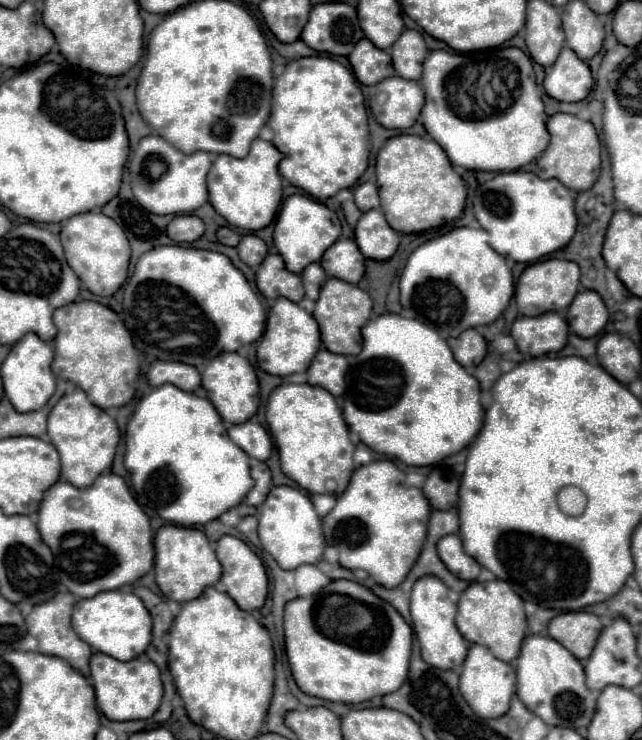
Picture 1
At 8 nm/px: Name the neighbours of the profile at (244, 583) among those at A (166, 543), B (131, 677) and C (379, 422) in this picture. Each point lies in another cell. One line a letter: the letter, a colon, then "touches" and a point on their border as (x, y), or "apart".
A: touches (219, 562)
B: apart
C: apart

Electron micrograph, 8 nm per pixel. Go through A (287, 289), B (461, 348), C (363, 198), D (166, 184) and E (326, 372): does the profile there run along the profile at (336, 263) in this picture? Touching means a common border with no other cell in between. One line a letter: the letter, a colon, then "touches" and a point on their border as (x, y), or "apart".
A: apart
B: apart
C: apart
D: apart
E: apart

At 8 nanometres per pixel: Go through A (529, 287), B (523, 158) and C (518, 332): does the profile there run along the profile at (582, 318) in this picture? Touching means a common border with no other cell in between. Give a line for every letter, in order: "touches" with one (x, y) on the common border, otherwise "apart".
A: touches (572, 301)
B: apart
C: touches (567, 323)

